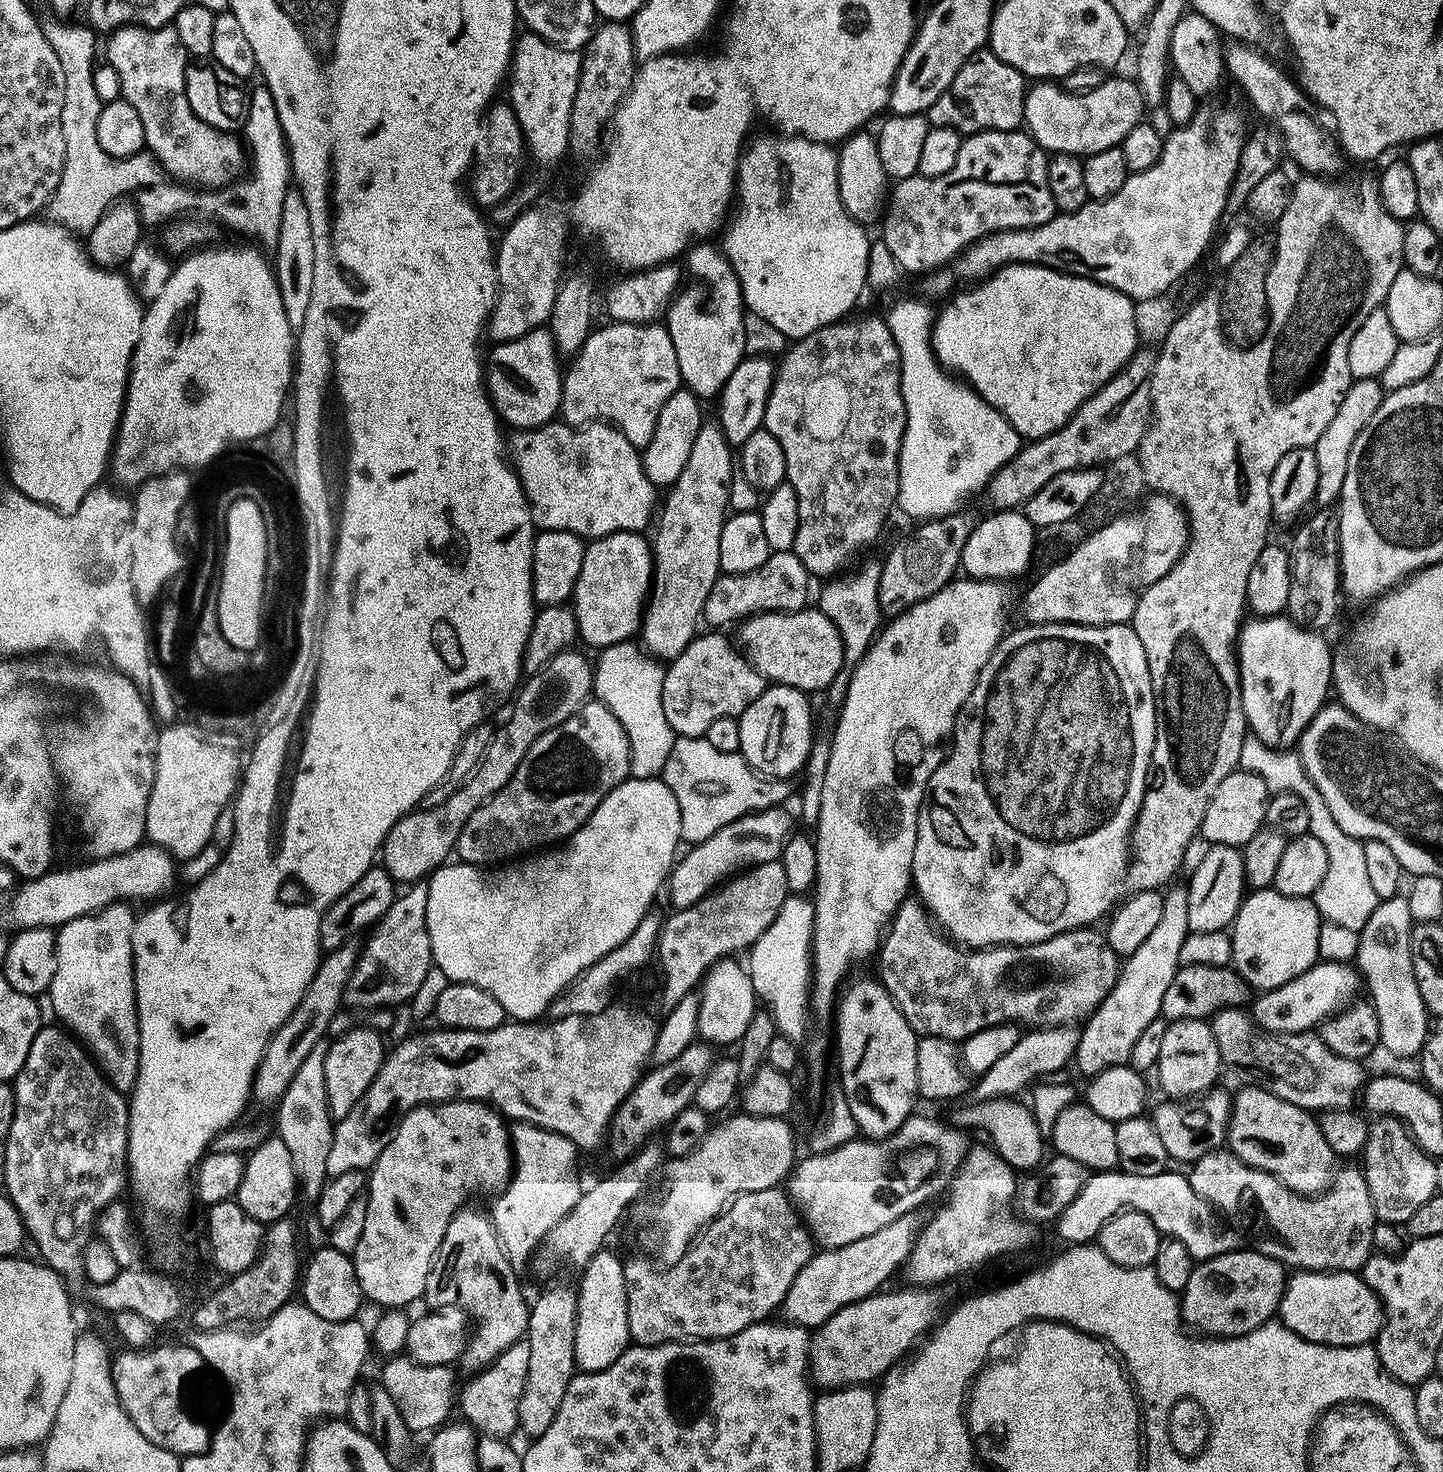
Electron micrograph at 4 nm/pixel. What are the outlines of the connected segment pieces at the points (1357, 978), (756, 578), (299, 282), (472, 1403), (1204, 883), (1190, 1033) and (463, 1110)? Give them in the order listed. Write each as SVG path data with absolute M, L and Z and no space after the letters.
M1317 962L1298 978L1277 988L1261 991L1257 995L1260 997L1251 1001L1250 1015L1266 1032L1306 1032L1315 1029L1315 1024L1323 1025L1329 1017L1339 1013L1359 988L1362 988L1362 977L1351 963Z
M773 552L766 558L766 562L762 562L762 566L758 566L758 570L733 576L721 574L716 579L706 598L703 623L720 626L716 624L730 624L734 620L740 622L755 616L757 612L796 612L809 603L808 580L810 573L806 566L802 566L795 552Z
M290 190L282 202L282 222L278 226L278 242L274 249L274 271L282 294L282 306L294 334L302 328L310 306L310 286L314 282L314 234L310 234L310 210L306 210L304 195Z
M524 1342L512 1344L510 1350L499 1353L485 1372L480 1372L468 1385L463 1385L458 1396L458 1408L464 1411L463 1419L485 1436L508 1438L520 1420L523 1390L529 1369L530 1347Z
M1213 844L1196 864L1192 877L1186 882L1189 909L1189 932L1225 931L1235 920L1246 895L1243 854L1239 847Z
M1185 1017L1167 1025L1156 1065L1156 1073L1167 1097L1190 1098L1206 1092L1217 1083L1220 1067L1222 1061L1216 1033L1205 1019Z
M447 1100L445 1104L423 1104L405 1114L366 1180L366 1226L362 1226L362 1238L358 1238L356 1251L351 1253L365 1297L384 1304L385 1309L403 1309L406 1304L419 1301L450 1218L465 1207L464 1199L470 1192L496 1194L503 1190L512 1177L513 1163L509 1125L491 1104L480 1100Z

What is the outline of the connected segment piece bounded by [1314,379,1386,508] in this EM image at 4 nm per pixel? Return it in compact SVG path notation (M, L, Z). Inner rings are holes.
M1379 379L1353 380L1349 386L1346 398L1338 406L1330 426L1326 426L1326 430L1319 436L1314 446L1316 458L1320 462L1315 507L1328 508L1331 504L1333 507L1339 501L1342 482L1346 479L1346 465L1350 463L1350 450L1354 447L1358 434L1362 434L1366 422L1370 422L1370 418L1374 418L1374 414L1378 411L1378 406L1382 406L1385 395L1386 389Z

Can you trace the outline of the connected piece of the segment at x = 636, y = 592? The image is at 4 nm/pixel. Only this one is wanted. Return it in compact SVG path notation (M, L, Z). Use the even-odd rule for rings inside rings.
M612 532L608 536L595 537L584 549L582 570L578 570L578 582L572 591L570 607L576 615L579 639L584 639L595 650L631 641L639 633L654 571L652 544L644 541L644 538L638 532Z

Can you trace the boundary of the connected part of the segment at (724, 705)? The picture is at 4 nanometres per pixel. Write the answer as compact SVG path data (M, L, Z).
M708 630L708 633L706 633L705 636L703 636L703 634L693 636L690 643L676 655L675 660L667 665L664 681L662 682L662 710L666 710L666 722L670 722L672 731L675 732L677 736L703 736L706 729L710 726L710 722L715 722L717 718L726 718L727 716L735 716L739 718L739 716L746 710L746 706L750 706L750 702L754 702L764 693L766 687L764 675L761 674L750 661L748 661L747 656L744 655L743 651L741 651L733 641L732 645L726 637L719 636L716 632L719 631Z

